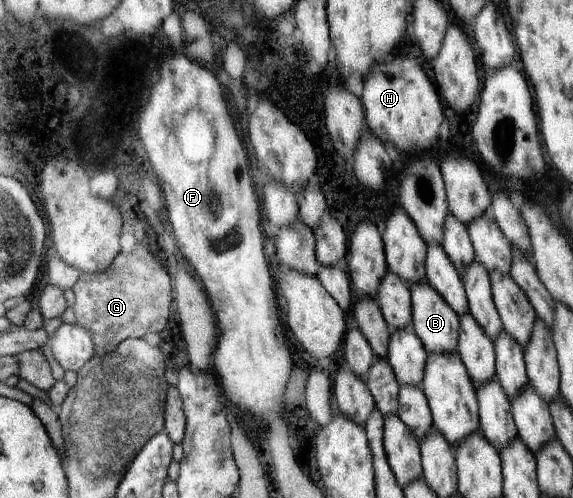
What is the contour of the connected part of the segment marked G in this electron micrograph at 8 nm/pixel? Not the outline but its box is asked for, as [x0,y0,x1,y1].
[72,248,172,355]

